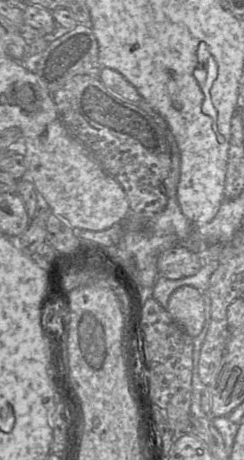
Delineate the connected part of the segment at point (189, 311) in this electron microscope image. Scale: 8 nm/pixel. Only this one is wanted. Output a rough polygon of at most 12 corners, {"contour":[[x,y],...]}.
{"contour":[[181,286],[167,312],[190,337],[205,322],[198,289]]}

